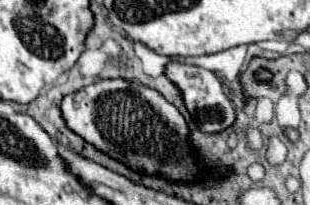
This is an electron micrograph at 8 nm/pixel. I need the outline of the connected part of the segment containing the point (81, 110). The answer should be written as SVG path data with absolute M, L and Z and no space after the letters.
M100 80L90 84L74 94L68 94L62 100L62 116L70 130L80 134L86 142L94 144L98 150L110 154L112 158L122 160L134 170L142 170L146 174L160 174L168 180L180 182L196 182L200 178L200 166L194 160L194 150L188 138L188 126L182 114L168 104L156 90L140 84L140 82L126 82L126 80Z

